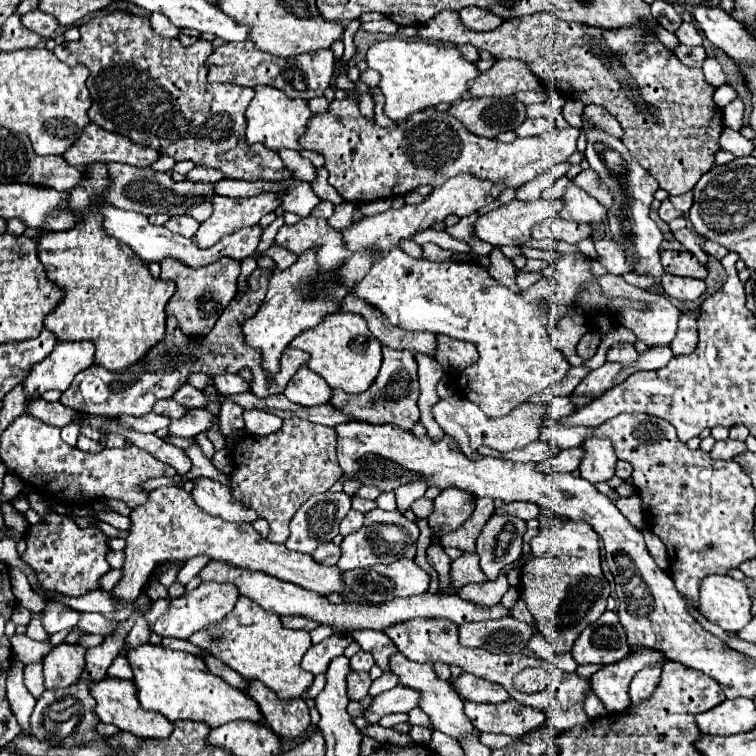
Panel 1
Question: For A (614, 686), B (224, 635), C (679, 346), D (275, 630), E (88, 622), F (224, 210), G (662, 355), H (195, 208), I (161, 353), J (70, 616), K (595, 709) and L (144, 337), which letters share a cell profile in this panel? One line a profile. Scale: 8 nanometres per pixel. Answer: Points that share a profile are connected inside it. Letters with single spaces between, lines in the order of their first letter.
A
B D
C
E
F
G
H
I
J
K
L

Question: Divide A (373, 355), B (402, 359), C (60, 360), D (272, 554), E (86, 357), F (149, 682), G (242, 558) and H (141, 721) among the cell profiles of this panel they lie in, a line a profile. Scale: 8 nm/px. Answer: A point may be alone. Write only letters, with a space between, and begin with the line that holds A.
A
B
C E
D G
F
H

